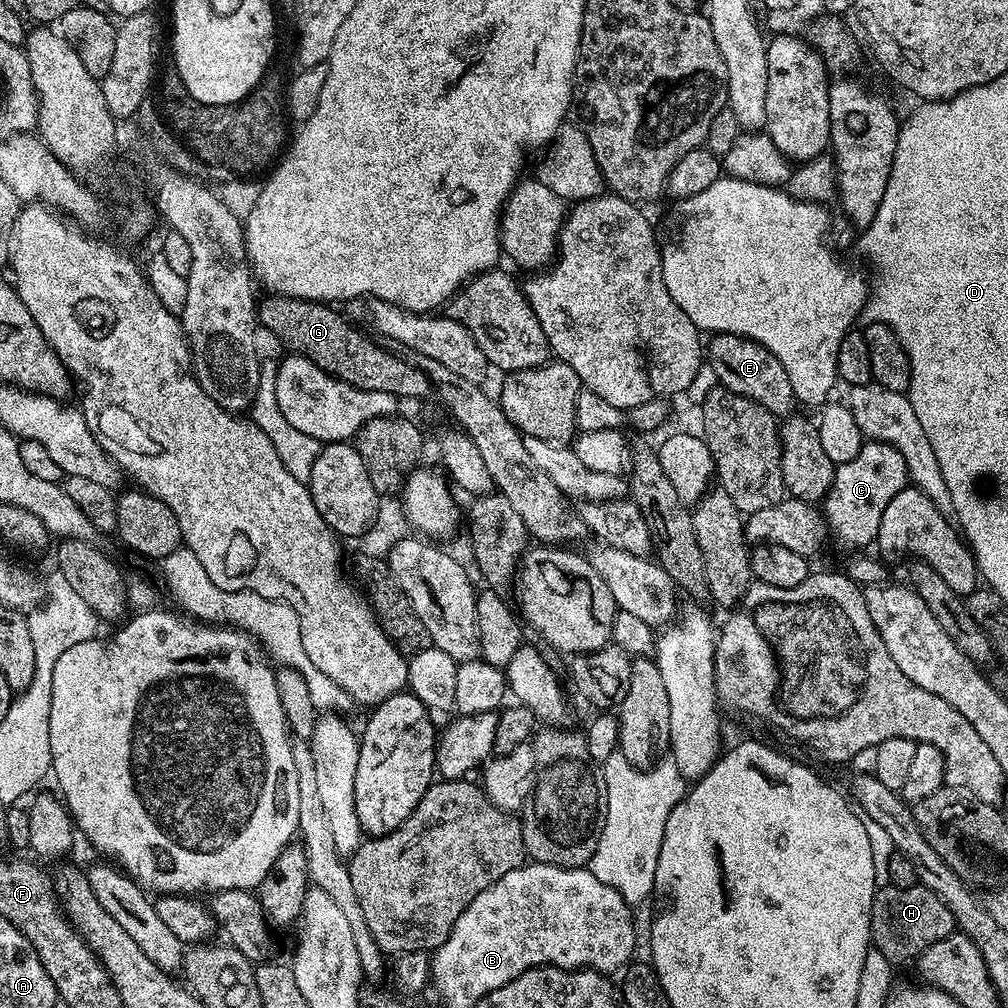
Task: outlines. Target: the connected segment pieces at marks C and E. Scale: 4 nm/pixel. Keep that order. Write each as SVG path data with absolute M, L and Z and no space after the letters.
M877 440L861 443L858 454L850 462L836 465L832 488L822 501L822 515L831 539L833 536L844 548L856 548L852 550L875 545L882 513L890 506L890 498L909 484L906 458L894 446Z
M717 332L709 340L712 341L709 344L707 341L706 344L706 360L712 366L712 374L718 381L719 387L729 388L731 392L742 398L750 398L754 402L758 402L777 418L789 415L795 409L792 407L797 407L798 401L790 386L790 378L786 378L786 370L782 370L782 362L778 362L778 358L774 354L770 354L770 350L766 350L766 346L762 346L746 336L735 336L725 332Z

